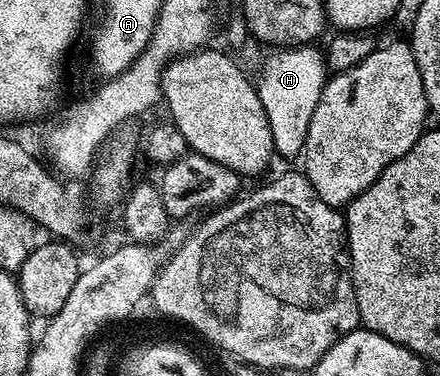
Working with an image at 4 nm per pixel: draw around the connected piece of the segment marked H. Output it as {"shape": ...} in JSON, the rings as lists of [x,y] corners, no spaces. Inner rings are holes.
{"shape":[[[290,46],[270,53],[261,64],[261,73],[255,76],[259,102],[267,112],[274,153],[278,157],[300,157],[305,151],[307,126],[311,126],[311,114],[315,114],[319,94],[325,88],[325,58],[322,49],[317,46]]]}

